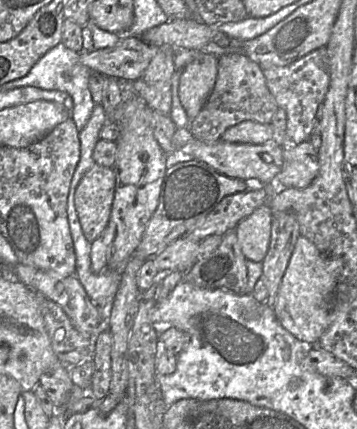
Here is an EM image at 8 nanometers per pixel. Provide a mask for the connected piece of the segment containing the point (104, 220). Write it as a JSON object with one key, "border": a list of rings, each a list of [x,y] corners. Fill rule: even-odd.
{"border":[[[94,164],[75,189],[74,206],[83,234],[90,243],[100,236],[109,222],[115,181],[113,167]]]}

